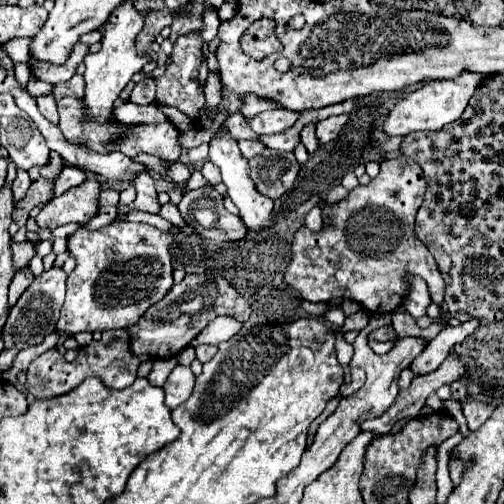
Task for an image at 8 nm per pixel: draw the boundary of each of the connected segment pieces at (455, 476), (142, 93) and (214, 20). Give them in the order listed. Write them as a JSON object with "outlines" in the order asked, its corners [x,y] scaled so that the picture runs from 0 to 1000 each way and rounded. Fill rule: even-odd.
{"outlines":[[[[895,911],[891,915],[889,933],[901,966],[907,966],[913,958],[913,946],[917,946],[919,927],[921,921],[911,911]]],[[[304,155],[286,157],[268,167],[260,188],[258,200],[264,204],[292,208],[308,200],[310,192],[310,167]]],[[[405,14],[401,22],[401,65],[405,65],[405,81],[421,81],[425,69],[433,65],[437,54],[437,38],[433,38],[433,18],[429,14]]]]}

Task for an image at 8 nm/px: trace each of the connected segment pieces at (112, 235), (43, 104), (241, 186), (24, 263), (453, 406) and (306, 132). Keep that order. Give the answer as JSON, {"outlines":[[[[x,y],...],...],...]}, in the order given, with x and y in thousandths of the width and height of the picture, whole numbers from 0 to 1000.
{"outlines":[[[[222,438],[190,458],[155,454],[135,470],[135,502],[151,514],[151,534],[135,546],[131,597],[111,653],[123,661],[250,653],[313,601],[345,565],[345,526],[337,490],[357,466],[357,450],[321,458],[294,442]]],[[[95,185],[95,188],[79,188],[71,200],[75,200],[75,216],[79,216],[79,224],[83,224],[95,240],[115,244],[115,216],[111,216],[111,196],[103,192],[103,185]]],[[[437,272],[437,276],[421,276],[417,280],[417,308],[413,308],[413,315],[425,323],[425,327],[433,327],[437,331],[437,339],[440,339],[440,359],[444,359],[444,367],[452,371],[452,391],[464,399],[464,407],[476,415],[476,435],[484,438],[484,446],[492,450],[492,454],[508,454],[508,458],[516,458],[516,454],[524,454],[524,450],[536,450],[540,446],[540,415],[544,415],[544,399],[540,395],[532,395],[532,391],[524,391],[524,387],[516,387],[512,379],[508,379],[508,367],[500,363],[500,355],[496,355],[496,331],[492,331],[492,315],[476,304],[476,292],[472,292],[472,284],[464,280],[464,276],[456,276],[456,272]]],[[[24,478],[20,490],[24,490],[24,526],[28,526],[28,534],[40,538],[40,534],[56,530],[60,514],[63,514],[67,502],[71,502],[71,498],[67,498],[67,482],[63,482],[63,478],[44,478],[44,482]]],[[[897,788],[879,796],[879,808],[883,813],[889,812],[893,823],[907,835],[911,841],[911,857],[927,867],[935,855],[929,849],[927,835],[917,817],[917,808],[913,800],[901,794]]],[[[611,244],[611,248],[603,248],[603,256],[599,256],[599,264],[595,264],[595,272],[599,272],[599,284],[607,288],[607,296],[611,296],[611,304],[619,304],[627,292],[631,292],[631,280],[627,280],[627,244]]]]}

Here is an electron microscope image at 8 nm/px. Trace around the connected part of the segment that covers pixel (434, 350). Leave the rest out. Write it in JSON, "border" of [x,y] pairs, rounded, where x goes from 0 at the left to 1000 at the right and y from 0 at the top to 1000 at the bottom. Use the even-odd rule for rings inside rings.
{"border":[[[948,637],[913,641],[909,649],[885,645],[885,649],[849,681],[849,688],[821,712],[821,720],[813,724],[813,732],[817,732],[821,740],[833,740],[833,744],[869,732],[873,720],[889,708],[893,692],[897,692],[905,681],[917,681],[944,649],[948,649]]]}

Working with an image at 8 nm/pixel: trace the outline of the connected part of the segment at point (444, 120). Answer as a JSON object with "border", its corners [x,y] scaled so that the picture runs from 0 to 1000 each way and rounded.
{"border":[[[921,141],[917,149],[909,149],[905,157],[877,157],[877,161],[849,161],[841,173],[810,185],[802,196],[794,196],[786,204],[786,212],[774,220],[766,244],[762,244],[762,260],[770,268],[810,268],[821,260],[865,260],[877,256],[877,248],[889,248],[897,240],[905,240],[921,216],[929,212],[929,200],[937,196],[937,188],[952,177],[952,169],[968,157],[972,149],[960,145],[937,145],[937,141]]]}

